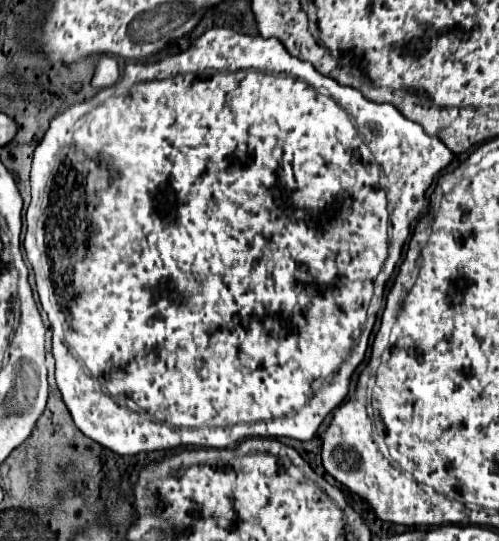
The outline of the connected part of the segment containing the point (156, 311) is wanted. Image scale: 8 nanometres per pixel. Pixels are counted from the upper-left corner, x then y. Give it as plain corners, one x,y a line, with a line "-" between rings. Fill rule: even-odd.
223,27
205,31
199,39
195,39
189,45
189,49
185,49
181,53
165,55
165,57
151,61
151,63
137,63
135,61
135,63
125,65
123,77
119,79
119,83
99,91
99,95
95,95
83,103
75,103
75,105
67,107
65,111
57,113
55,119
51,119
51,125
49,125
45,137
41,139
41,143
35,149
35,155
33,155
31,202
26,212
25,253
33,265
33,271
35,271
36,290
39,293
41,307
47,313
51,329
53,329
52,353
55,358
56,383
77,429
83,435
87,435
89,439
101,443
103,447
107,447
119,455
137,455
143,451
149,453
149,451
159,451
159,449
173,449
179,445
199,448
230,448
231,445
235,445
247,437
293,437
299,441
313,439
319,425
323,423
323,419
347,395
351,375
365,357
367,337
369,337
373,323
375,323
375,319
373,319
375,307
369,309
369,319
367,319
367,307
369,305
382,305
383,301
374,302
372,300
375,288
383,287
385,292
385,287
393,275
395,265
401,257
401,247
403,247
405,239
409,237
413,223
427,209
425,191
433,183
437,173
441,169
445,169
447,163
451,163
451,159
453,159
453,153
447,151
447,147
437,137
429,137
421,125
405,119
393,105
373,103
373,101
365,99
357,89
339,85
339,83
335,83
335,79
321,75
309,63
299,61
293,55
289,55
289,51
279,43
279,39
275,39
275,37
263,39
261,35
255,35
255,37
241,35
241,33
235,33
233,29
223,29

